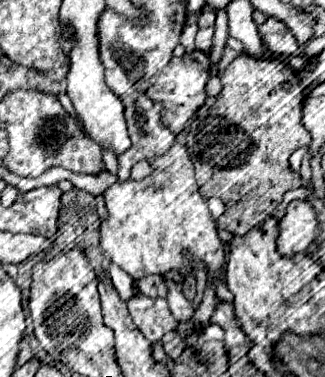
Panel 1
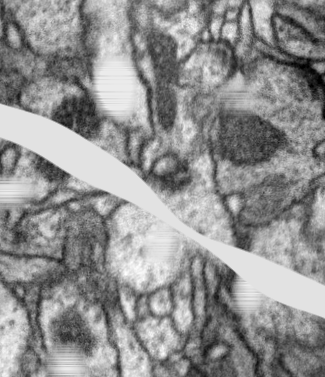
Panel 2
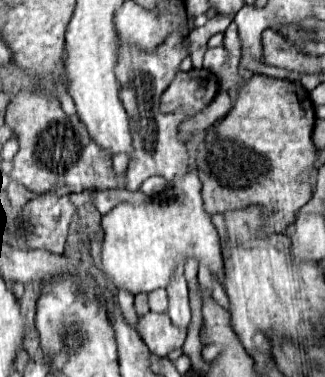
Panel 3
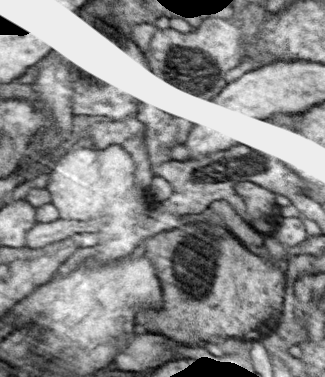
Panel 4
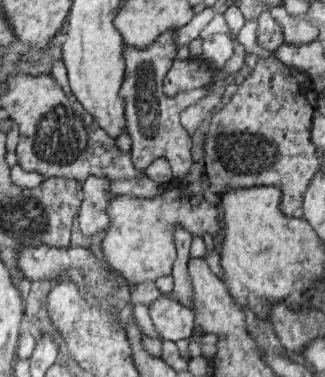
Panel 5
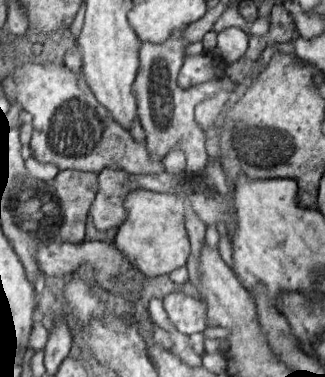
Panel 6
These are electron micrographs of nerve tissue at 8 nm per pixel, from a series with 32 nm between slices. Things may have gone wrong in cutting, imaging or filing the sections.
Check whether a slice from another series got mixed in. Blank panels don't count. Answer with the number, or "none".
none

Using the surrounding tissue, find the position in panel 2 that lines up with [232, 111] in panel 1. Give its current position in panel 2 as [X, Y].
[255, 105]

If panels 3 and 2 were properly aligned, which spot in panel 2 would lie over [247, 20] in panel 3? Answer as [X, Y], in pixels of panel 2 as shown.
[259, 3]

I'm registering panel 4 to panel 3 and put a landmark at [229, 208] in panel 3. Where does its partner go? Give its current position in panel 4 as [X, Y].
[152, 262]

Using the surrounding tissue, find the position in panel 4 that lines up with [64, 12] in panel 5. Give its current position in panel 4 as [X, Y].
[313, 58]

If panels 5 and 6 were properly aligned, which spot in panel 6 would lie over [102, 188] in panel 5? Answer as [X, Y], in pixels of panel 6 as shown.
[116, 182]

